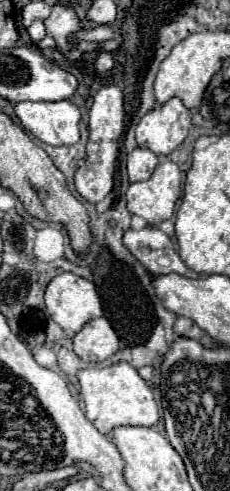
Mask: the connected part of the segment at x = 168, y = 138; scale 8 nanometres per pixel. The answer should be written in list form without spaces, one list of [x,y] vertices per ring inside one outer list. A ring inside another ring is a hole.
[[[171,98],[167,104],[155,106],[137,126],[139,148],[151,150],[155,156],[169,156],[183,144],[191,128],[191,112],[179,98]]]

